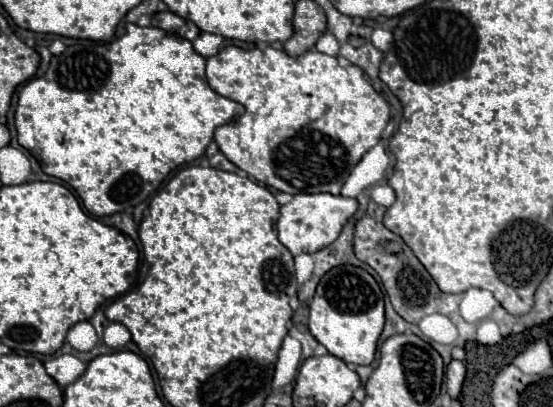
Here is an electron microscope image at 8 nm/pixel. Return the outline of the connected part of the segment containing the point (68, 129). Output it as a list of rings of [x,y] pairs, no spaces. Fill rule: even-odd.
[[[128,24],[126,34],[118,40],[110,40],[110,42],[80,42],[80,44],[72,44],[66,48],[64,54],[54,56],[50,62],[50,68],[46,70],[44,76],[40,78],[32,78],[28,80],[20,92],[18,92],[18,106],[16,106],[16,130],[18,130],[18,142],[22,148],[26,148],[42,166],[42,170],[48,176],[54,176],[62,182],[66,182],[68,186],[72,186],[76,190],[76,194],[82,198],[84,208],[92,214],[92,216],[112,216],[116,212],[124,212],[130,206],[136,206],[140,202],[144,202],[152,192],[156,192],[160,188],[160,184],[166,180],[166,176],[176,170],[178,166],[192,162],[196,158],[200,158],[206,152],[206,146],[210,144],[214,130],[222,124],[228,124],[230,120],[234,120],[236,116],[244,114],[244,106],[240,102],[234,102],[230,98],[220,96],[218,92],[214,92],[208,82],[206,82],[206,74],[204,74],[204,66],[206,66],[206,58],[202,58],[190,40],[180,38],[180,36],[172,36],[162,32],[162,28],[142,28],[136,24]]]

